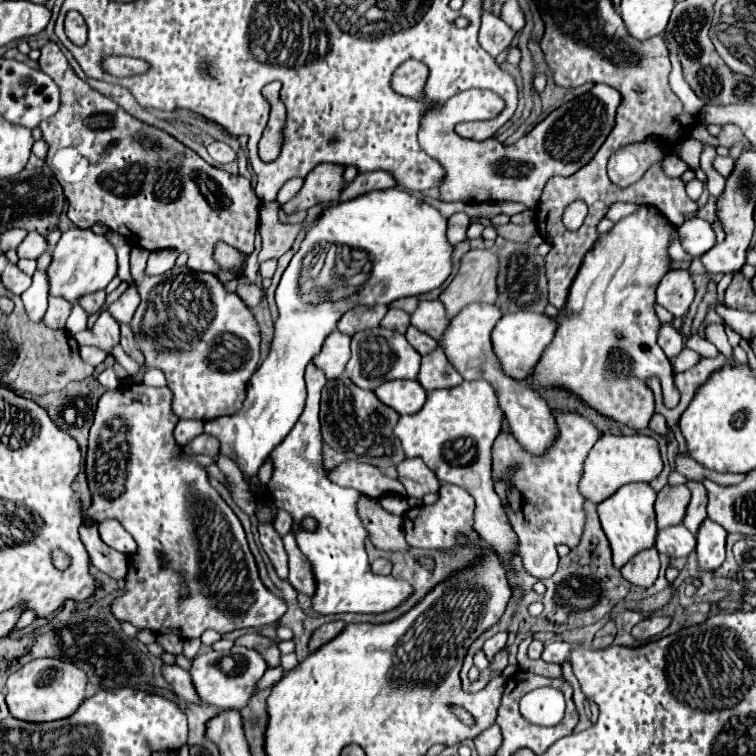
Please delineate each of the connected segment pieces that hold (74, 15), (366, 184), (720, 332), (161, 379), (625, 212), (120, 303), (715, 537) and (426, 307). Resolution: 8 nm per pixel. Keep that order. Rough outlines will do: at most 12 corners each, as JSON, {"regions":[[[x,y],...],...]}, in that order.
{"regions":[[[68,12],[64,22],[72,42],[86,40],[86,22],[78,12]],[[388,172],[358,174],[338,202],[396,186]],[[708,324],[704,328],[710,340],[728,358],[732,358],[732,346],[726,338],[722,324]],[[148,369],[143,383],[166,386],[166,378],[159,369]],[[614,204],[608,210],[612,222],[634,214],[636,204]],[[132,286],[108,308],[120,324],[128,324],[140,304]],[[704,520],[696,532],[702,570],[724,562],[726,530]],[[440,300],[420,302],[410,318],[418,330],[442,340],[450,318]]]}

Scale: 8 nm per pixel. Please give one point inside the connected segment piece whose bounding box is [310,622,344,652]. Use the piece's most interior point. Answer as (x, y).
(328, 632)

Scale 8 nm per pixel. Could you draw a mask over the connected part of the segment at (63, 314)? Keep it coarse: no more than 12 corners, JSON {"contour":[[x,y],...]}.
{"contour":[[50,296],[44,322],[64,328],[72,302]]}

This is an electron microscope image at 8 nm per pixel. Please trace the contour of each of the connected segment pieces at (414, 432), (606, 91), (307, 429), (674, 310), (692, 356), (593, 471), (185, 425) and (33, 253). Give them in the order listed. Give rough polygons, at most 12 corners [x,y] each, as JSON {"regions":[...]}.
{"regions":[[[488,382],[432,390],[394,436],[476,500],[474,528],[512,558],[490,478],[504,412]],[[594,84],[514,146],[474,142],[458,122],[506,102],[466,90],[424,112],[422,150],[444,202],[534,208],[614,128],[620,92]],[[308,364],[306,408],[272,452],[280,510],[316,574],[320,614],[382,614],[414,588],[372,572],[358,490],[322,466],[326,376]],[[670,270],[656,302],[676,320],[686,314],[694,284],[688,270]],[[684,348],[672,362],[674,372],[692,368],[700,354]],[[602,434],[580,494],[600,504],[662,472],[652,436]],[[180,420],[174,438],[186,446],[204,432],[202,420]],[[30,232],[18,246],[20,258],[38,258],[48,242],[38,232]]]}

